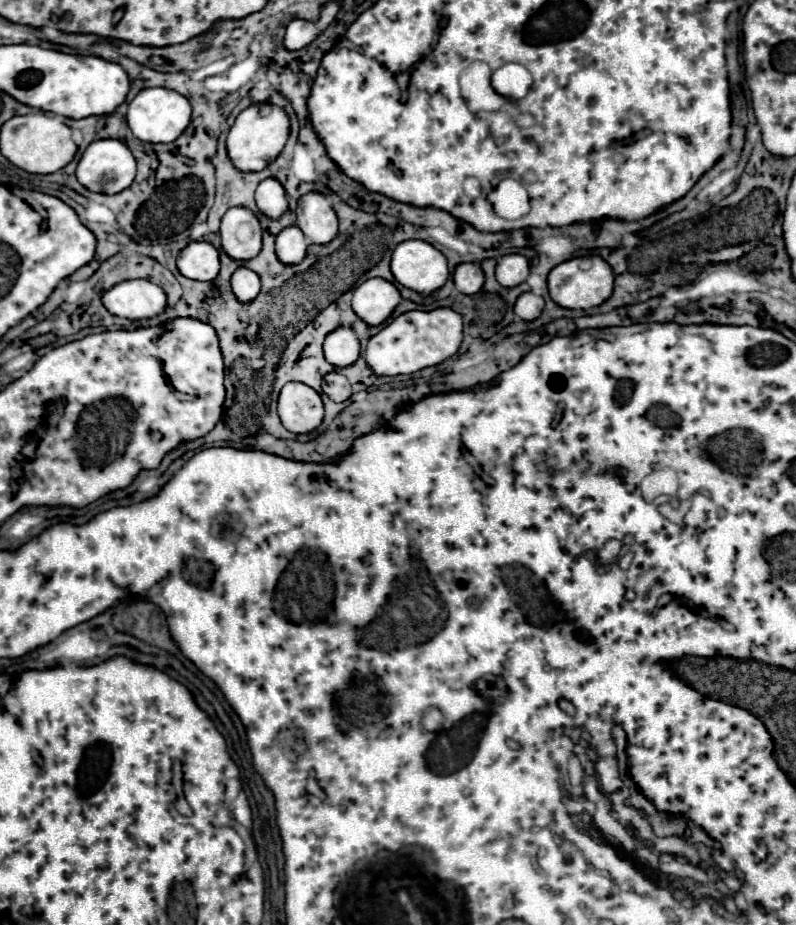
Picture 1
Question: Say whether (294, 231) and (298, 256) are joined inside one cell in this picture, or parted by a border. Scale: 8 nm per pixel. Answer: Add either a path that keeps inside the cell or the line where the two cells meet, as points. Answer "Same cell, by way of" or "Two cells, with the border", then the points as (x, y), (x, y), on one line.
Same cell, by way of (297, 244)

